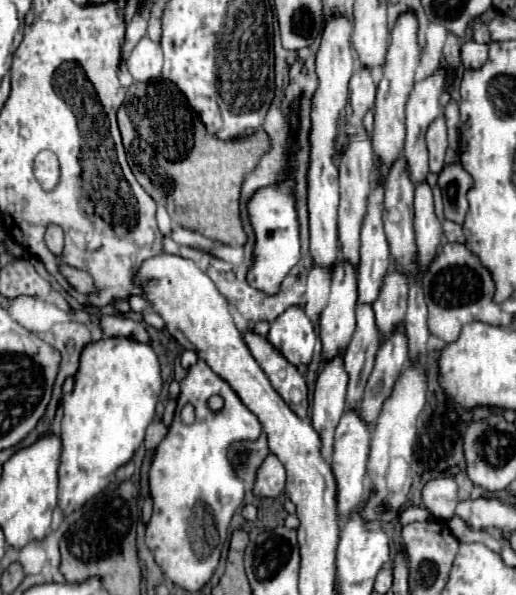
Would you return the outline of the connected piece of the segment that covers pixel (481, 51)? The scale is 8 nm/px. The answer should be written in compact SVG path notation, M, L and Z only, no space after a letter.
M467 41L461 49L461 59L463 59L463 65L467 69L479 69L487 63L489 59L489 43L477 43L477 41Z

